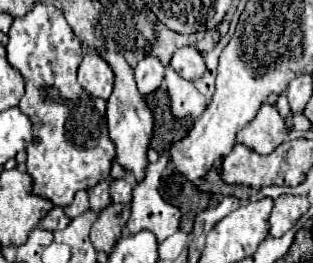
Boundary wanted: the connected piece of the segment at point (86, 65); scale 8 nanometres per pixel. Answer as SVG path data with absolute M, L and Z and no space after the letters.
M87 52L79 68L81 86L95 98L107 100L113 92L113 70L97 52Z

